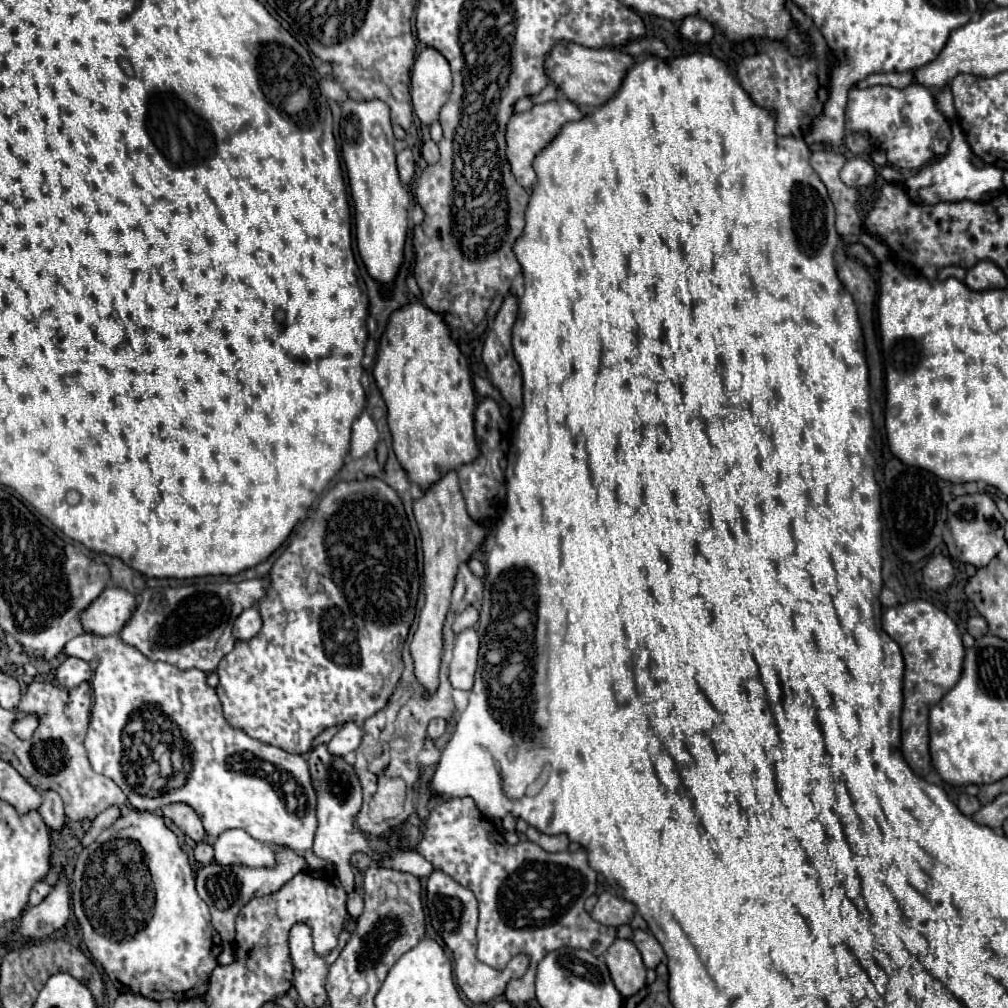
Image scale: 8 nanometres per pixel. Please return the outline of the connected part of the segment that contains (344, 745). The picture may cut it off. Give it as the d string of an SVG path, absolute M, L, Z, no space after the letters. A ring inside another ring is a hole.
M347 723L343 725L343 729L327 743L327 749L329 753L337 755L337 757L343 757L347 755L349 751L355 751L361 743L361 737L363 737L363 731L361 727L357 727L355 723Z

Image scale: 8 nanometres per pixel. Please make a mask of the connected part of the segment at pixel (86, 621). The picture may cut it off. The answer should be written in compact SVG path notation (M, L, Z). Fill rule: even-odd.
M105 587L103 593L93 601L93 605L89 605L89 609L81 611L81 625L89 633L113 635L113 633L121 631L121 627L131 617L133 609L135 609L135 597L131 593L127 593L125 589L117 589L117 587Z

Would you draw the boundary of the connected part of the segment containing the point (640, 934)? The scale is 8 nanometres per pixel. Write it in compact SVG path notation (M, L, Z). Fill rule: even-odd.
M635 929L631 941L641 951L645 967L647 969L655 969L659 965L659 961L663 959L663 947L659 945L659 941L649 931L643 931L643 929Z

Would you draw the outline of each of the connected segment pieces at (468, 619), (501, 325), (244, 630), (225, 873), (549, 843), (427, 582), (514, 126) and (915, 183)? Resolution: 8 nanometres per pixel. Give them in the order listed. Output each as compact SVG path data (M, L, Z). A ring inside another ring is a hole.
M467 607L465 611L461 611L457 617L455 617L455 623L453 623L453 633L461 633L463 629L469 629L469 627L475 627L479 621L479 611L475 607Z
M509 293L503 299L503 305L501 305L501 309L499 309L491 329L489 329L489 335L485 339L485 345L483 345L483 363L487 365L487 369L491 373L491 381L501 391L503 399L511 407L521 407L521 403L523 403L523 377L521 377L521 367L515 361L513 347L511 347L511 329L513 329L515 319L517 319L517 297Z
M253 605L237 617L233 625L233 637L235 641L249 641L251 637L259 633L259 629L261 629L261 615L259 615L257 605Z
M275 847L277 851L277 867L275 869L251 869L251 867L227 867L227 865L205 865L197 871L197 893L199 897L207 903L211 917L213 917L213 927L219 931L223 943L235 945L235 919L237 913L253 899L253 897L263 897L269 893L275 893L281 889L291 877L295 877L299 871L307 869L307 863L301 855L285 849L285 847Z
M529 827L525 835L527 835L529 841L541 845L545 851L551 851L551 853L565 851L567 845L569 845L569 837L565 837L565 835L545 835L545 833L537 831L535 827Z
M447 471L439 481L423 491L421 499L413 501L413 515L419 525L421 543L423 543L423 591L425 607L419 615L419 627L411 643L411 655L415 661L415 677L425 687L427 693L435 691L439 685L439 663L441 663L441 627L449 611L451 589L455 583L455 573L459 563L467 561L479 545L493 535L491 529L483 529L475 523L465 509L465 499L459 489L457 471Z
M559 97L555 101L535 105L527 113L515 113L509 119L509 125L507 125L507 159L511 163L511 171L513 171L519 185L523 185L525 189L533 189L537 185L537 173L533 173L533 167L531 167L533 157L537 157L537 153L541 149L545 149L545 145L549 145L549 141L553 141L553 137L557 137L557 133L561 131L561 127L565 123L579 121L581 117L585 117L585 113L579 109L579 105L573 105L573 101L569 101L567 97Z
M953 123L953 141L949 145L949 153L941 161L921 169L915 177L907 179L905 185L907 185L909 197L915 203L925 203L925 205L935 205L941 199L943 201L963 201L963 199L983 201L985 197L997 195L1005 187L1003 185L1003 171L1001 169L997 169L993 165L975 167L971 163L971 149L969 149L965 137L961 133L961 127L957 123Z

